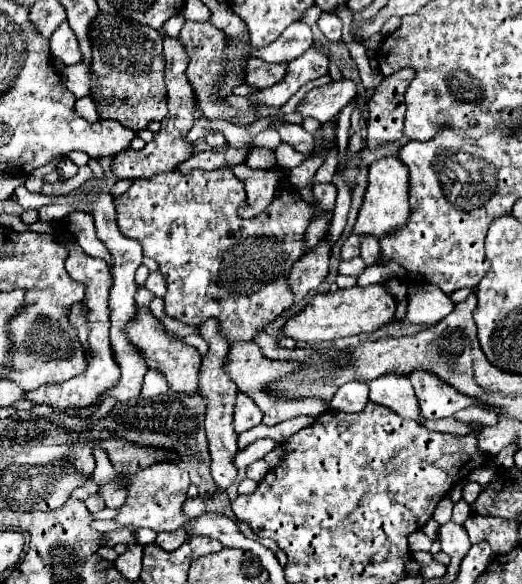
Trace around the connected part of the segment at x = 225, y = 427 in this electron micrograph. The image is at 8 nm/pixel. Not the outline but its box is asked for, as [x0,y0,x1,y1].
[200,318,238,490]

